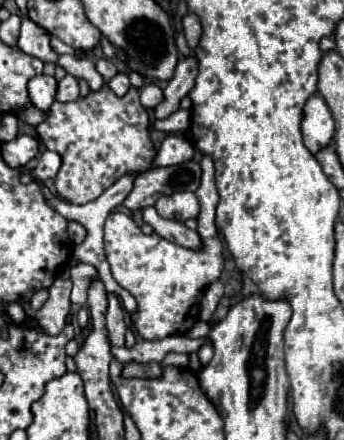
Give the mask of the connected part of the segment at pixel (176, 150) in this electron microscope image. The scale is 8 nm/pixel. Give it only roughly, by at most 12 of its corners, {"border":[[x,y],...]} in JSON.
{"border":[[168,135],[154,167],[190,161],[194,147],[182,135]]}

